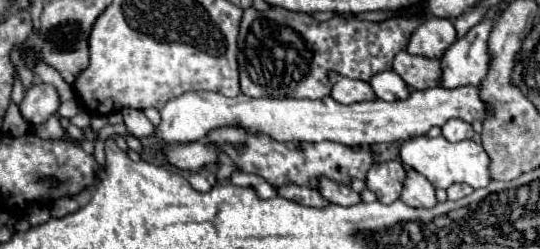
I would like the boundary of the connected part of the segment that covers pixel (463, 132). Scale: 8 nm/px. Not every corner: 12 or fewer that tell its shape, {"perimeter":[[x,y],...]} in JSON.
{"perimeter":[[459,118],[447,120],[443,136],[449,142],[461,142],[473,138],[469,122]]}

